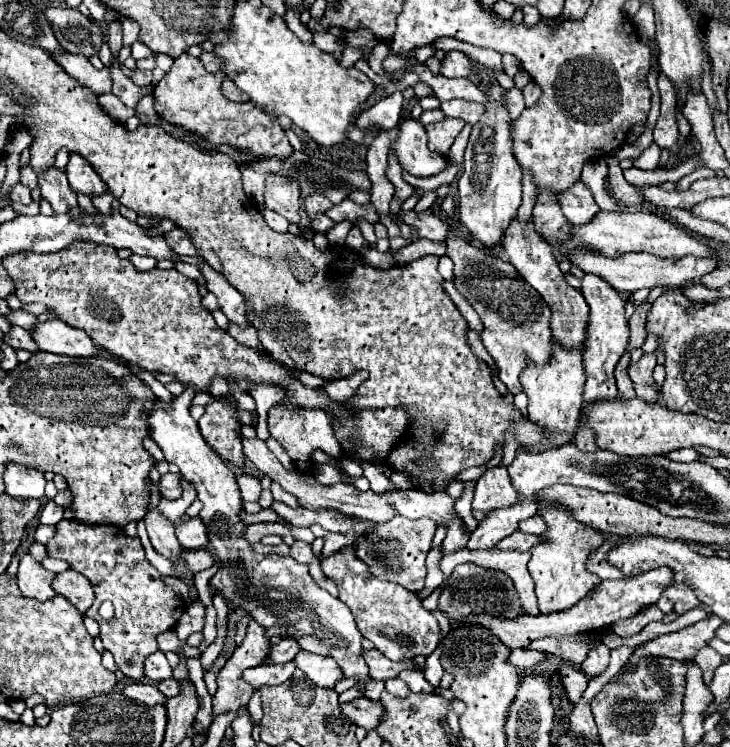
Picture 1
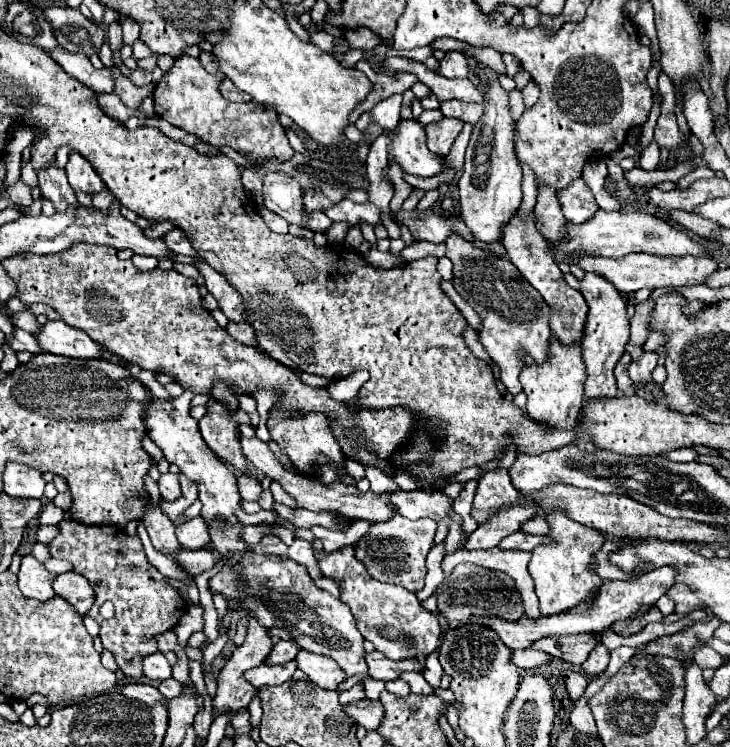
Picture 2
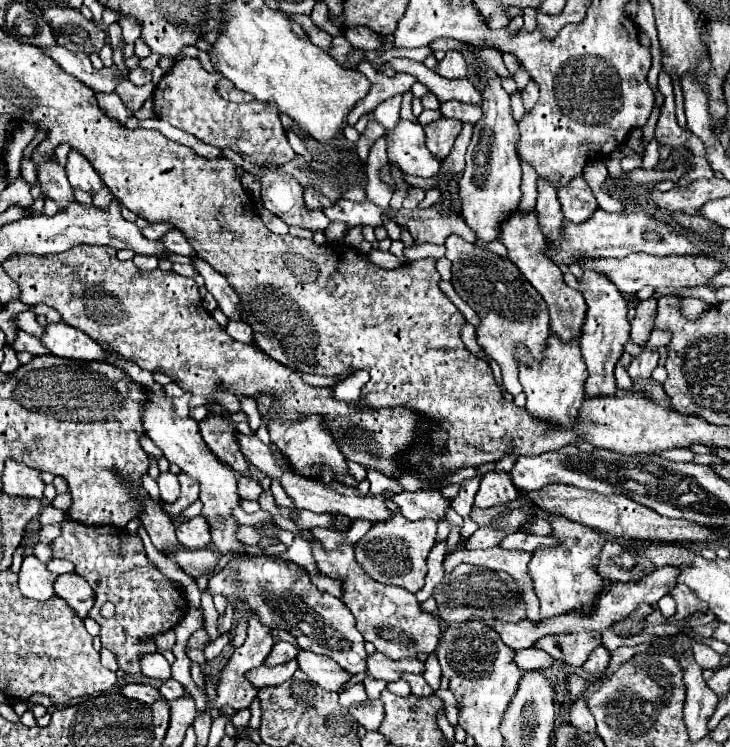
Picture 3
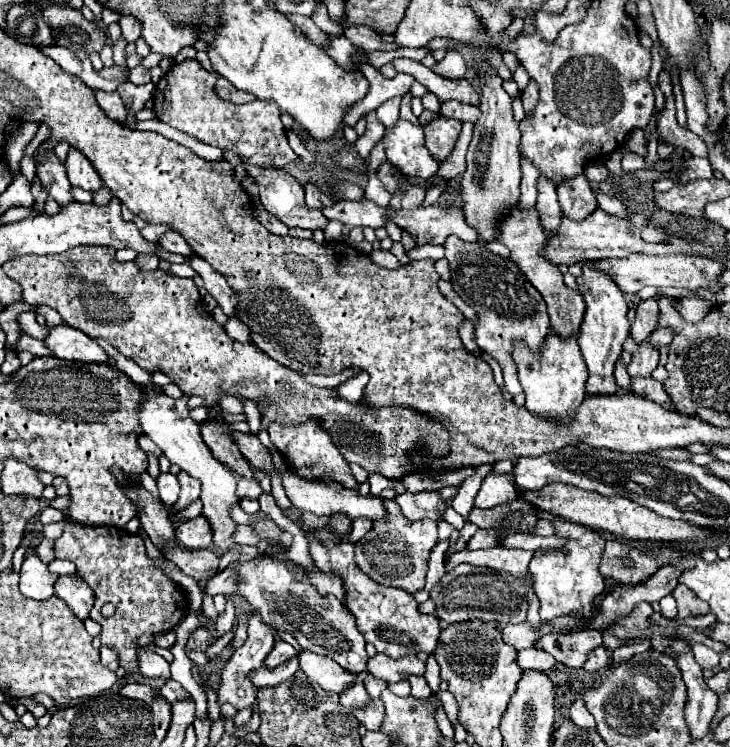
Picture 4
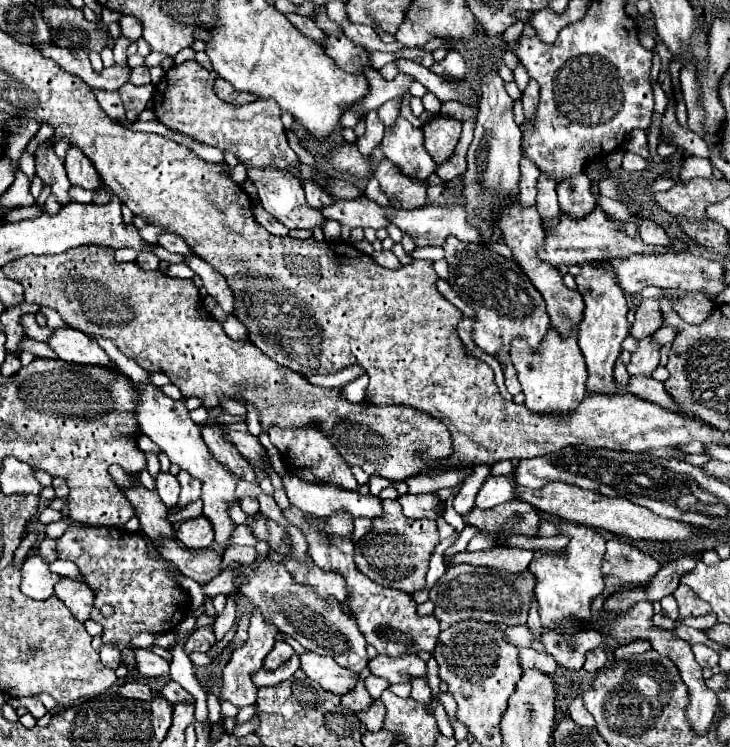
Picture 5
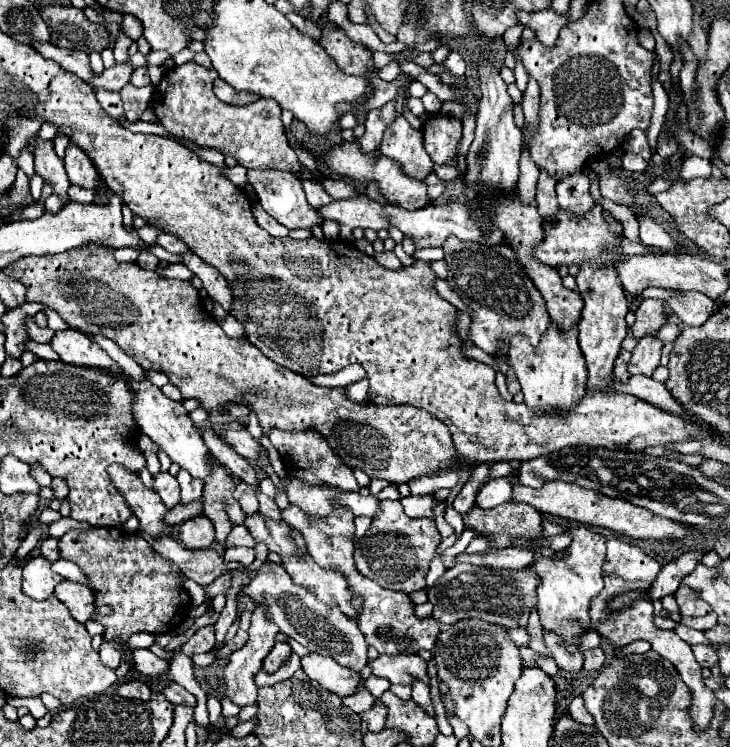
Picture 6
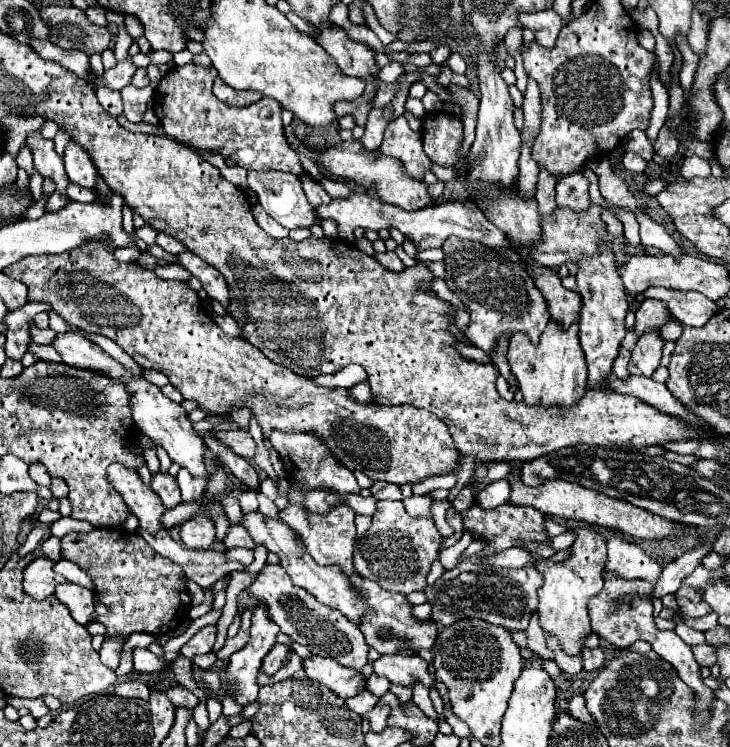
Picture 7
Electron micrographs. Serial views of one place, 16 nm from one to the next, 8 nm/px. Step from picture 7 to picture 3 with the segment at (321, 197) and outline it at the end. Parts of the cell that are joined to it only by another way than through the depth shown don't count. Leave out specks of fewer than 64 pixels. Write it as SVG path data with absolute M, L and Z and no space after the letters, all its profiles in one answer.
M308 188L304 192L304 202L306 202L308 210L324 210L324 208L328 208L332 204L322 192L318 192L314 188Z

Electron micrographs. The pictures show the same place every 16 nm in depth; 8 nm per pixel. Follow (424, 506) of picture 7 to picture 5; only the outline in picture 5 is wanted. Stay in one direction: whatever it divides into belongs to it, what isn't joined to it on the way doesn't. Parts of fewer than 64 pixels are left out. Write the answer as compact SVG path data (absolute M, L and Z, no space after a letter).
M432 492L432 494L402 494L396 498L396 502L400 502L404 516L408 516L410 520L418 520L418 518L436 520L438 508L444 510L444 506L446 506L444 500L440 500L436 492Z

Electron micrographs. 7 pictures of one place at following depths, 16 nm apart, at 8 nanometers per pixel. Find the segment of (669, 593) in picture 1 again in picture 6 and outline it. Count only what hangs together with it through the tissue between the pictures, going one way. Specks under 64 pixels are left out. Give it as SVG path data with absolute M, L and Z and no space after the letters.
M680 584L680 588L674 594L678 606L680 606L680 616L706 616L710 612L708 604L704 600L700 600L700 596L696 596L696 592L692 592L692 588L688 588L686 584Z

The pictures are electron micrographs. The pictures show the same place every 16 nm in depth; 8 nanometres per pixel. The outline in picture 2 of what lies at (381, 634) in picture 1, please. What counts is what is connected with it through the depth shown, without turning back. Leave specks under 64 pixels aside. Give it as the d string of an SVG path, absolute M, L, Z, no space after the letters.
M344 546L332 554L314 552L320 562L320 570L324 576L332 578L340 586L340 600L352 610L356 618L356 626L360 634L374 644L378 652L382 652L390 660L416 658L418 654L432 654L440 644L440 626L432 612L426 612L416 598L416 594L408 592L390 582L380 582L372 578L366 566L354 556L352 546Z

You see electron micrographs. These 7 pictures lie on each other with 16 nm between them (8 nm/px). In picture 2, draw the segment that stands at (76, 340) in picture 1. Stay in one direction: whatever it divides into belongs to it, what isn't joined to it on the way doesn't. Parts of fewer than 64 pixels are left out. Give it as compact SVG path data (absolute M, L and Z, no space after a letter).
M48 320L34 334L42 350L70 358L102 358L102 348L92 342L86 332L68 326L62 320Z

